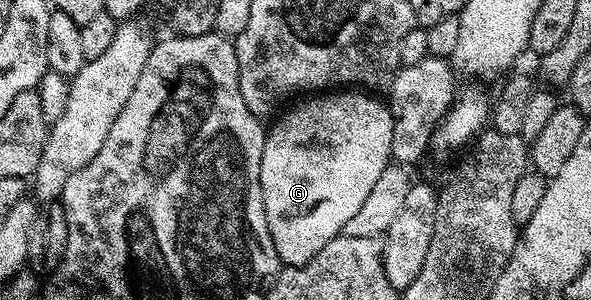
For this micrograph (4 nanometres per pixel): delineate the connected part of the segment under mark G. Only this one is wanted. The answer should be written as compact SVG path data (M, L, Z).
M326 91L321 95L310 95L299 105L294 105L274 126L269 126L266 134L266 142L262 148L262 158L260 159L260 191L264 199L264 211L268 219L268 231L272 235L272 243L276 247L276 255L283 266L287 265L306 265L308 259L316 259L332 239L336 239L342 233L344 223L356 215L357 209L368 199L372 192L372 186L376 179L386 170L386 166L391 164L392 158L392 127L394 126L394 117L390 113L390 106L385 100L377 101L377 96L371 95L366 91Z

